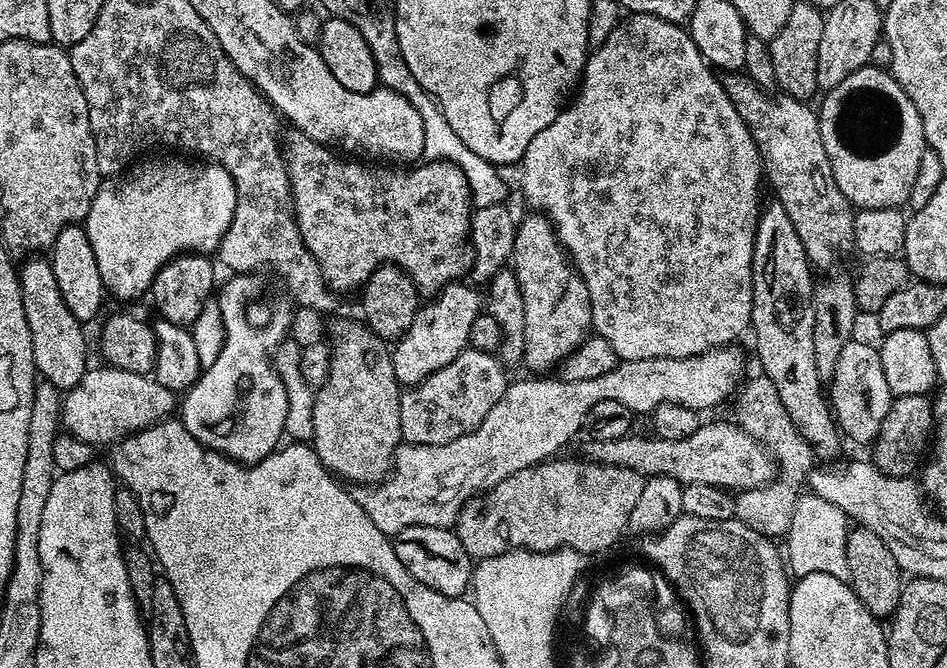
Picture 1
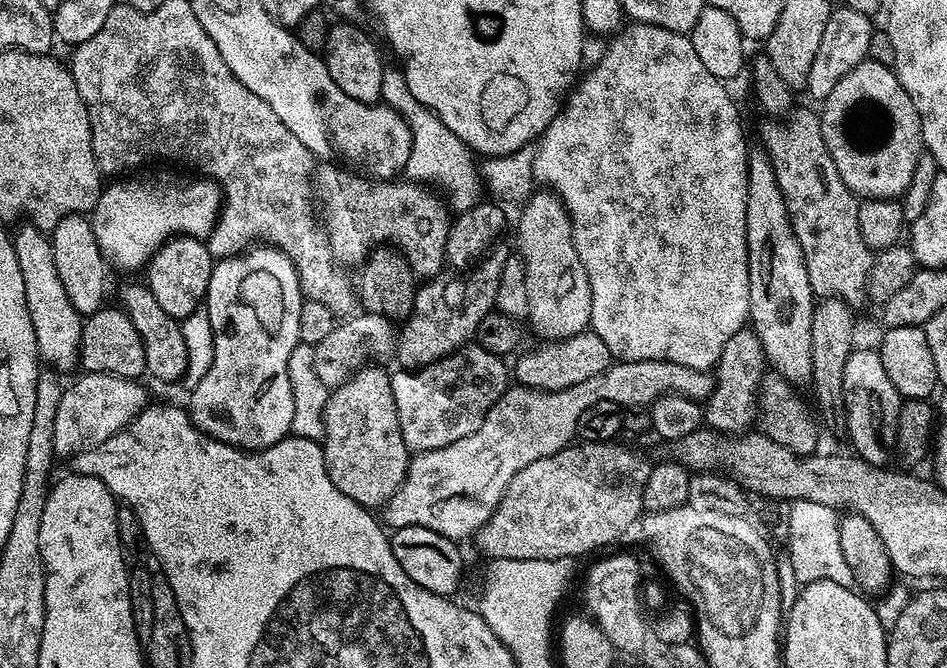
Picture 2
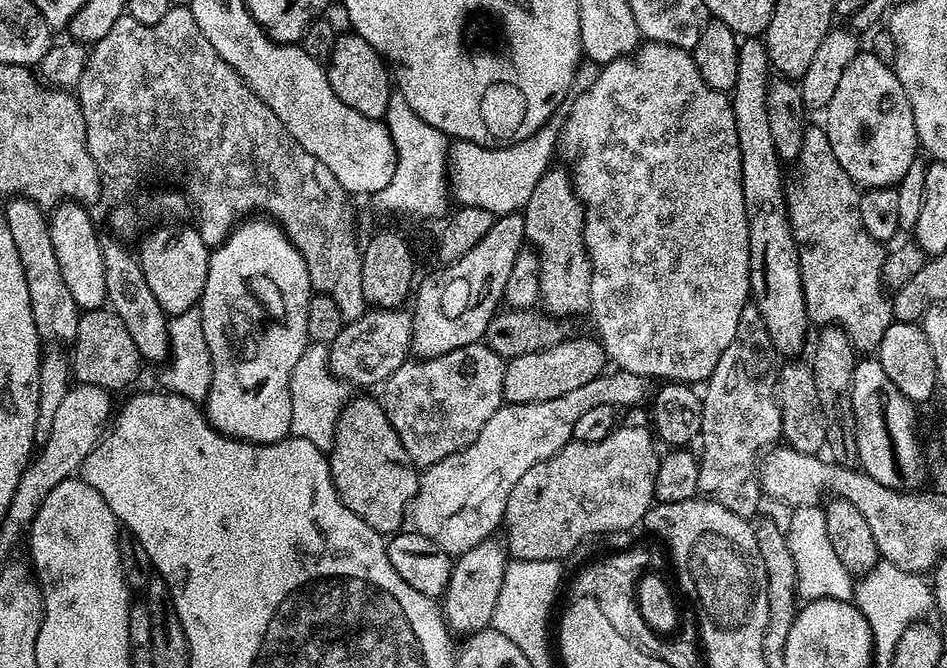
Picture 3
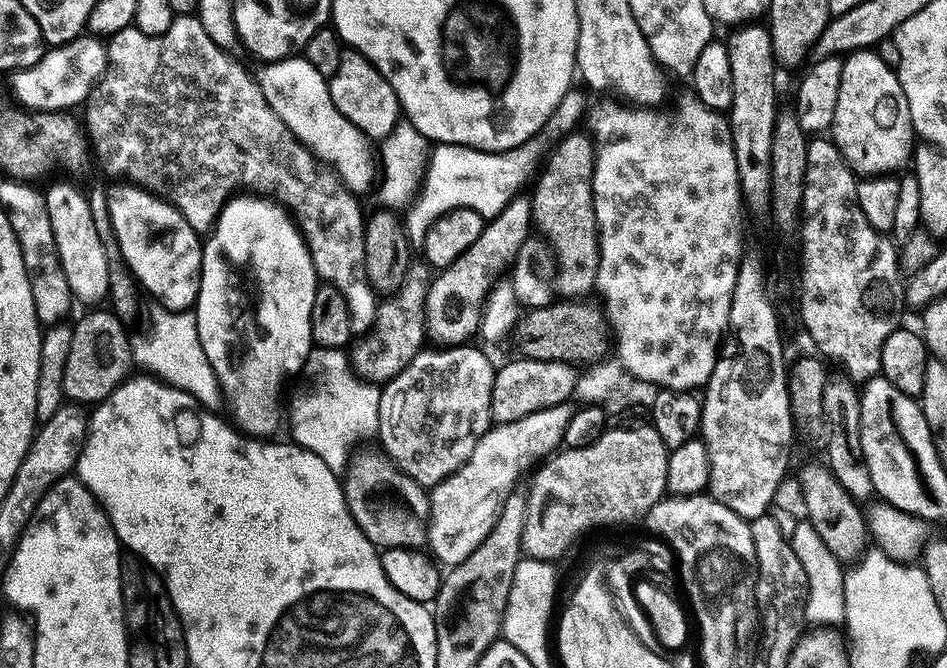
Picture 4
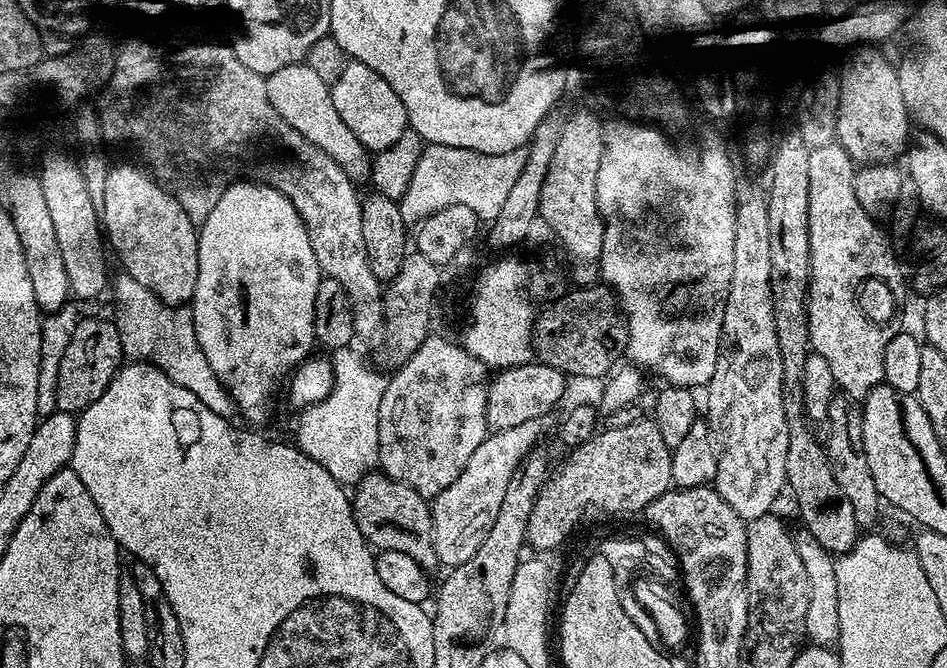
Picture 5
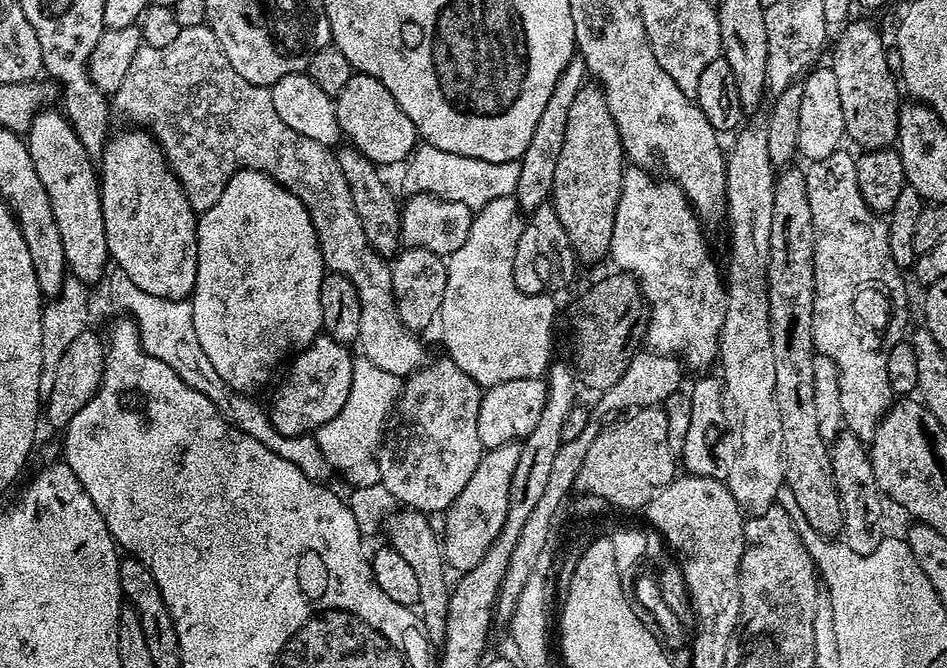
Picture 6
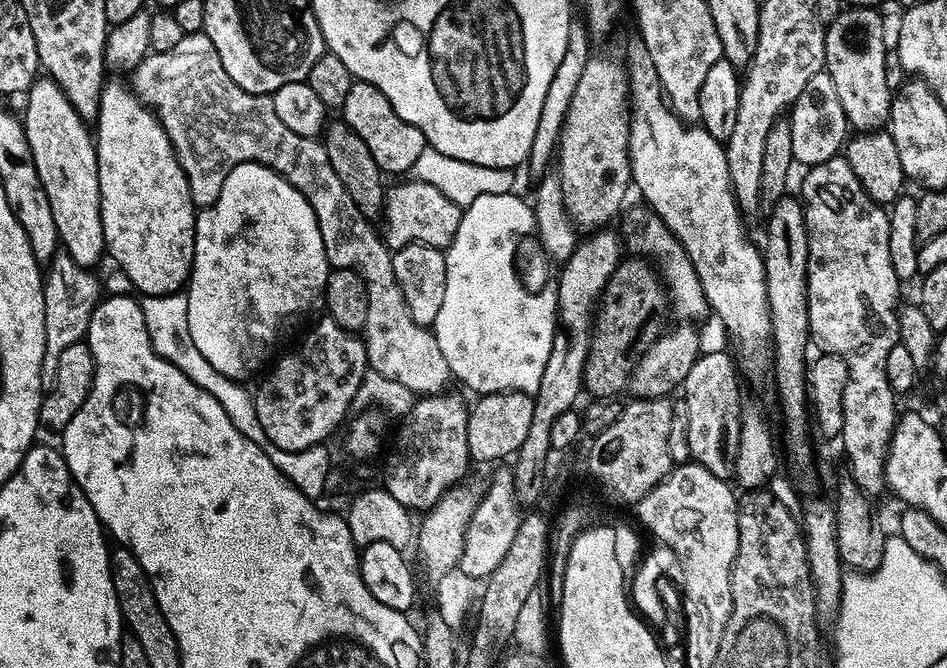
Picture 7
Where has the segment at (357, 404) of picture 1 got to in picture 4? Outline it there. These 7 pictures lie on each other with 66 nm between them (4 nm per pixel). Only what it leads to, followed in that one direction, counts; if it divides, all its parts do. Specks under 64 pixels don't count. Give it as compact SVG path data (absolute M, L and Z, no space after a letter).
M383 451L360 452L351 457L343 473L346 506L358 522L362 534L370 538L377 549L423 549L428 543L428 501L425 485L402 471Z

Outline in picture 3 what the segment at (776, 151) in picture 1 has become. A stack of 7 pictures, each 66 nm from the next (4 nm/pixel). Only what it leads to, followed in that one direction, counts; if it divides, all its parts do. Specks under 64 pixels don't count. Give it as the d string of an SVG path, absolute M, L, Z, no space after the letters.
M812 126L805 127L804 145L800 151L800 157L791 165L792 176L786 180L786 199L788 201L788 220L792 223L792 237L796 240L796 249L798 250L798 258L800 259L800 277L802 278L802 290L804 291L804 301L806 302L806 310L808 311L808 319L816 326L835 326L842 329L846 335L852 339L852 347L861 353L871 353L882 342L882 334L894 323L892 315L892 301L886 295L886 285L884 282L884 258L886 248L881 241L870 238L870 234L866 234L866 226L862 226L862 214L858 214L858 202L860 201L860 192L858 185L850 179L846 174L846 170L842 170L842 166L838 166L838 158L834 158L834 150L830 150L830 142L826 138L823 127Z

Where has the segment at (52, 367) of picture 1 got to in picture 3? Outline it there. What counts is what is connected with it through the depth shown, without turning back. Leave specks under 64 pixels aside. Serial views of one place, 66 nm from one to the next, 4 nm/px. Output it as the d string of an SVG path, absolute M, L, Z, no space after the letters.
M24 196L9 199L5 204L8 205L2 208L2 214L6 218L6 226L10 226L10 238L14 238L14 246L18 250L22 274L26 274L26 290L30 290L30 310L34 314L34 326L41 341L52 346L67 345L78 334L82 309L74 302L66 281L62 278L58 254L54 254L54 246L50 243L50 226L45 209Z

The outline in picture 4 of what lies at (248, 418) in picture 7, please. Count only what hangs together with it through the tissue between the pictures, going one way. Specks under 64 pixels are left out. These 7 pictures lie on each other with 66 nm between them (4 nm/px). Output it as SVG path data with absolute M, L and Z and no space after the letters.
M159 306L153 309L152 325L149 326L148 333L145 336L131 337L133 365L147 375L169 384L171 388L190 394L201 408L219 409L222 404L220 384L216 381L214 366L210 366L210 358L206 358L206 350L202 350L195 311L169 312L167 308Z

